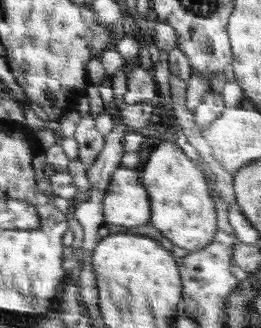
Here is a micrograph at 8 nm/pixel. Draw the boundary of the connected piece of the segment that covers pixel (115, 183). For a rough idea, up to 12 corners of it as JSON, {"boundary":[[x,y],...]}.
{"boundary":[[120,165],[103,200],[106,223],[142,226],[151,202],[138,172]]}

